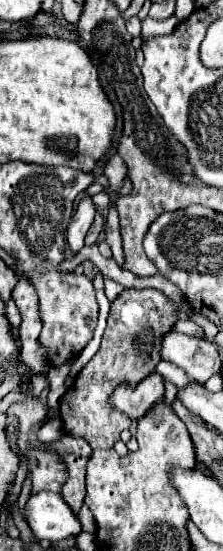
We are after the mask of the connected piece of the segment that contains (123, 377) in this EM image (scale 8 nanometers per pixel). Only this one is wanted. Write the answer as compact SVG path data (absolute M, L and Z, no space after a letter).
M125 289L115 299L107 317L101 349L81 369L69 391L61 397L59 415L65 433L85 437L93 449L111 449L115 441L119 441L119 433L131 427L131 419L117 411L109 403L109 397L119 385L127 383L129 387L135 387L139 381L155 373L153 369L161 361L161 337L173 331L175 321L177 305L157 289Z

